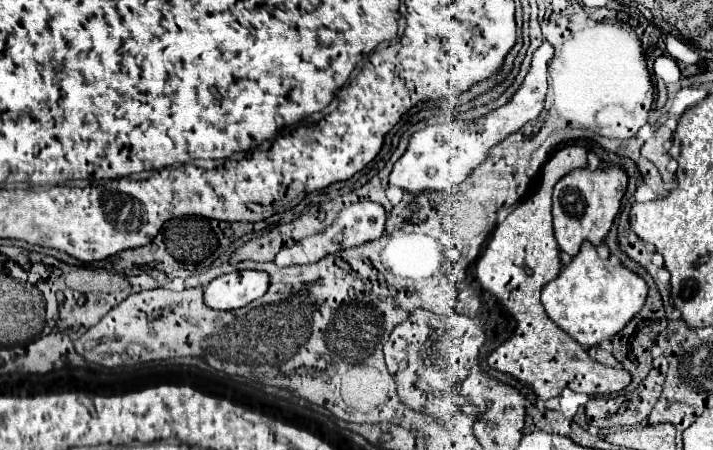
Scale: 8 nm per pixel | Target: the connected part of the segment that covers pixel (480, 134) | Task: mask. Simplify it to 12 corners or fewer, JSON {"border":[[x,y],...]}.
{"border":[[543,41],[505,107],[409,139],[389,185],[459,185],[509,133],[535,119],[553,47]]}

